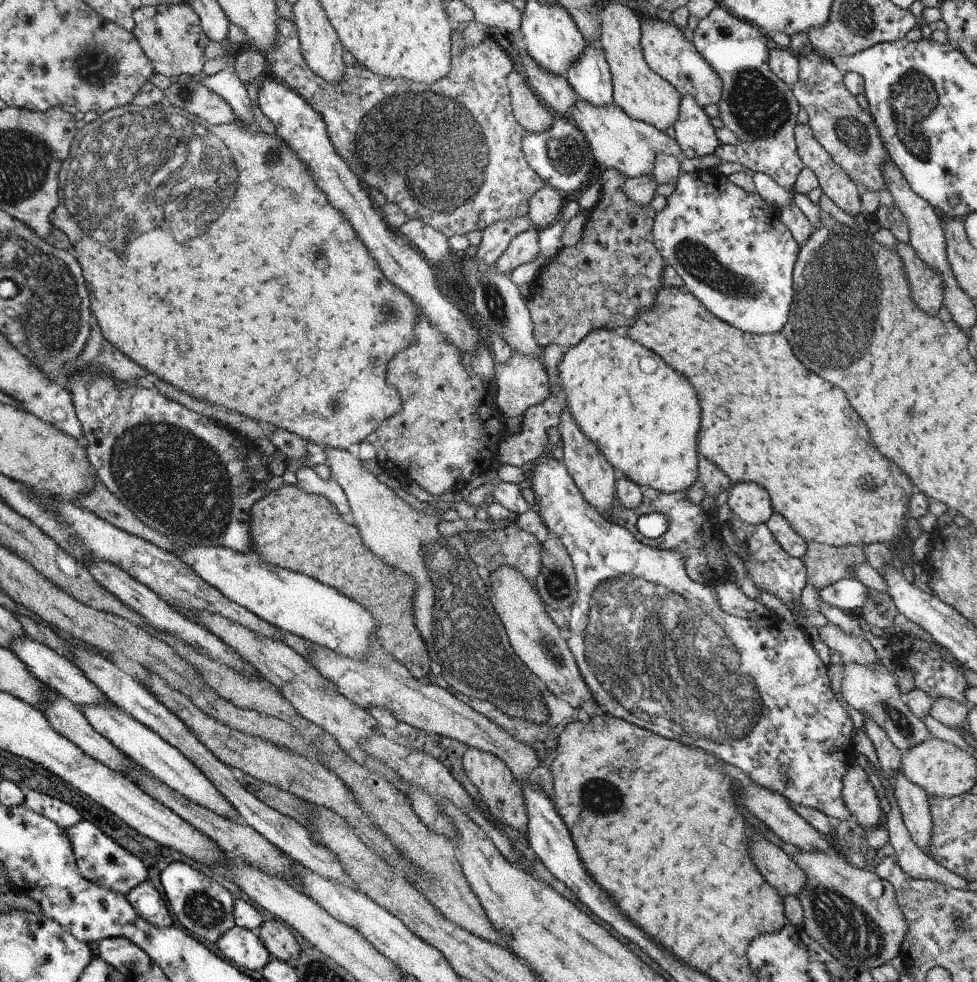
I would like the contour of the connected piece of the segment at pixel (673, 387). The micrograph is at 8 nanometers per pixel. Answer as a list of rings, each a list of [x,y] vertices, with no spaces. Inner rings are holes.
[[[599,328],[589,332],[576,346],[570,347],[563,356],[563,360],[558,365],[557,370],[560,372],[560,386],[565,393],[562,399],[566,402],[566,406],[572,413],[573,419],[577,422],[580,430],[594,444],[597,444],[602,454],[615,468],[617,475],[624,475],[642,488],[652,487],[654,490],[663,493],[683,491],[684,489],[689,489],[696,482],[699,475],[698,463],[700,457],[700,454],[697,452],[698,430],[700,430],[700,404],[698,404],[696,392],[692,390],[692,384],[688,384],[688,380],[684,376],[680,376],[680,372],[674,372],[674,368],[670,368],[664,360],[660,360],[660,356],[656,356],[653,350],[632,340],[622,330]]]

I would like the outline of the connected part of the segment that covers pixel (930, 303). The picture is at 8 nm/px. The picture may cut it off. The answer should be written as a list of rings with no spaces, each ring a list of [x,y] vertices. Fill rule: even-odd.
[[[896,241],[896,252],[902,259],[905,275],[911,286],[912,300],[927,315],[936,316],[945,297],[943,276],[927,265],[908,241]]]

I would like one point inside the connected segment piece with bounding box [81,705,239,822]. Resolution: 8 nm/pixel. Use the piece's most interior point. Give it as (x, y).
(161, 760)

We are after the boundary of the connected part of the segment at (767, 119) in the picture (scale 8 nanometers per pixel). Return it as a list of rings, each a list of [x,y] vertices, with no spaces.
[[[717,4],[714,7],[714,10],[710,12],[708,16],[705,16],[703,19],[699,20],[697,28],[693,32],[693,43],[694,46],[698,49],[698,52],[706,59],[706,62],[710,64],[714,71],[720,75],[720,78],[723,80],[722,87],[722,96],[720,102],[717,104],[720,109],[720,115],[722,122],[724,122],[725,126],[728,127],[732,132],[738,136],[738,143],[734,145],[723,145],[720,144],[718,148],[715,150],[714,155],[719,156],[722,162],[722,166],[726,170],[730,167],[737,167],[742,170],[748,170],[750,173],[762,173],[770,178],[774,179],[776,184],[779,184],[782,188],[788,189],[792,192],[792,188],[794,187],[794,183],[796,182],[796,178],[798,178],[798,174],[802,172],[802,169],[805,167],[802,159],[800,158],[798,148],[796,146],[795,141],[795,126],[798,124],[798,112],[800,112],[800,103],[797,101],[797,98],[794,96],[793,90],[790,86],[788,86],[785,82],[782,82],[772,69],[769,67],[769,47],[771,45],[771,39],[767,34],[765,34],[760,28],[752,23],[746,22],[742,19],[737,19],[733,14],[730,14],[724,6]]]

